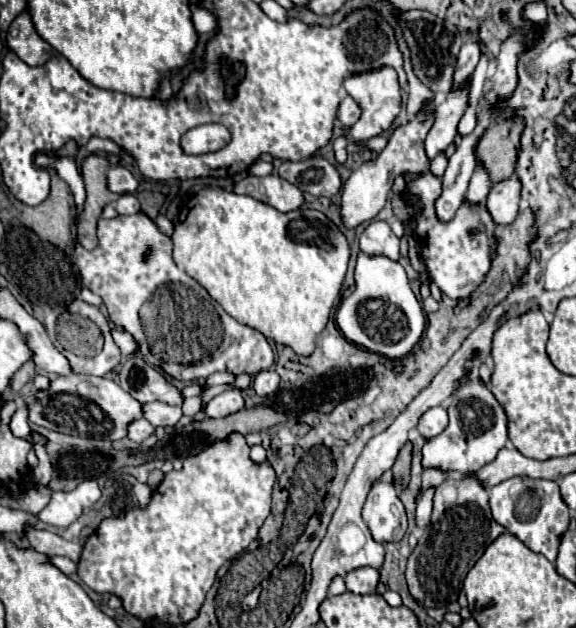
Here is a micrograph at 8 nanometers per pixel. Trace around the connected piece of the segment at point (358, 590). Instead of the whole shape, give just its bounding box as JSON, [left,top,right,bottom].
[345,568,379,594]

